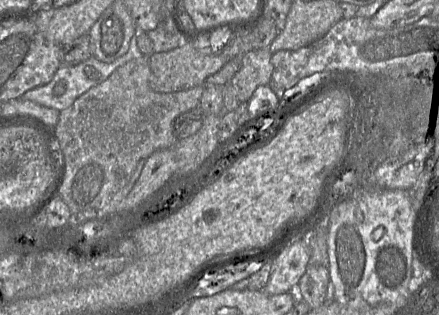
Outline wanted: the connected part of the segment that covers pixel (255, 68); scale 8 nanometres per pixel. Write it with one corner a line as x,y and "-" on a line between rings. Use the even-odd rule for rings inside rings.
269,48
249,51
242,58
242,68
231,80
240,103
249,102
258,86
269,85
273,73

